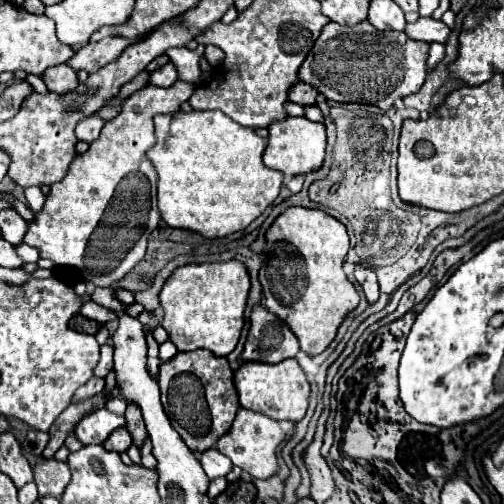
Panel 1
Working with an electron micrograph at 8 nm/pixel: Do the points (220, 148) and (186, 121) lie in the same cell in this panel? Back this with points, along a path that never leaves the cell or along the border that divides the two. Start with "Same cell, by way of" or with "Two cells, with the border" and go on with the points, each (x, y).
Same cell, by way of (206, 130)

